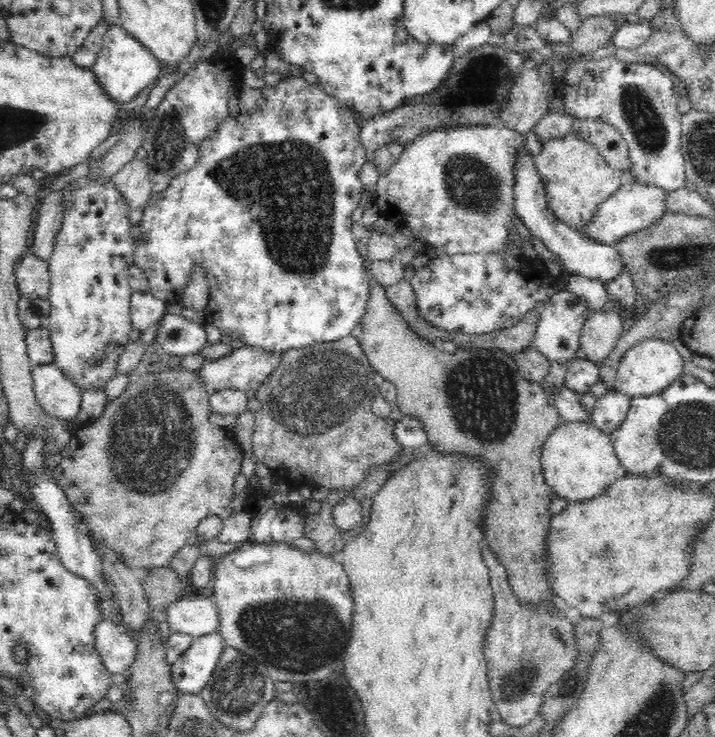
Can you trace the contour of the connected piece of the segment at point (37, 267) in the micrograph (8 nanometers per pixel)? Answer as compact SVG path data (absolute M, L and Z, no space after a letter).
M33 254L21 258L16 268L16 285L21 297L47 298L50 290L49 261Z

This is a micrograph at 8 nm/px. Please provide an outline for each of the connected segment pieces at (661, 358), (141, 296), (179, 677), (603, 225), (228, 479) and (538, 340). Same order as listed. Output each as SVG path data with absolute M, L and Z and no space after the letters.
M652 338L638 342L636 346L625 352L618 372L616 374L616 382L614 390L619 390L629 396L652 396L682 376L684 372L684 358L680 356L680 352L672 345L671 341Z
M132 292L131 325L133 330L143 332L154 326L165 315L166 301L151 292Z
M220 633L195 637L191 648L178 657L172 657L171 673L178 691L190 696L200 695L224 653L222 640Z
M625 179L624 184L610 196L597 211L592 222L582 230L588 237L603 245L614 245L628 234L644 230L656 224L667 210L668 191L655 186L642 185Z
M154 339L146 348L138 366L128 374L129 381L125 391L113 401L108 401L103 414L97 421L79 429L72 436L69 443L60 452L63 458L61 463L52 470L52 476L56 479L56 483L64 489L73 510L81 514L81 520L85 522L89 534L95 538L101 538L105 542L105 546L111 548L119 556L119 559L130 568L168 567L172 557L185 544L188 544L188 538L192 536L195 528L204 518L219 516L225 519L233 513L234 482L236 482L236 476L241 472L244 451L239 447L236 440L228 439L226 429L210 423L210 416L214 413L209 403L210 394L206 392L203 382L199 382L197 371L182 369L179 357L164 352Z
M566 290L555 292L544 308L539 311L539 321L532 346L537 348L542 355L551 361L564 361L566 363L580 357L580 341L584 320L588 318L589 308L584 305L584 300Z

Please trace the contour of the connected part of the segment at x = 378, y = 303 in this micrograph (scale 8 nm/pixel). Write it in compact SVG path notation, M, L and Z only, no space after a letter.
M371 275L371 290L368 298L368 306L366 306L366 312L362 317L363 333L358 338L365 352L369 363L373 366L375 372L378 372L383 378L392 382L397 388L397 397L395 404L399 411L402 411L403 415L410 415L418 418L424 424L426 434L428 437L428 443L434 447L438 453L460 453L460 455L470 455L470 457L478 458L478 460L486 460L490 464L494 464L496 468L496 480L492 482L490 490L488 490L488 510L484 516L484 522L482 526L486 526L486 540L490 544L490 550L497 556L500 564L504 566L508 575L508 582L511 584L512 590L516 595L516 598L522 604L553 604L559 603L556 594L552 591L550 583L548 582L546 573L546 536L548 534L548 528L550 528L550 522L542 522L542 520L550 520L549 504L551 500L555 498L553 490L546 484L545 476L541 467L541 452L546 439L554 432L554 429L560 424L560 417L557 408L551 404L548 392L543 388L541 383L533 383L526 380L523 376L520 376L520 370L516 366L516 361L512 358L512 354L504 352L498 348L458 348L453 353L443 351L443 349L432 342L428 342L425 338L418 336L409 326L404 322L404 319L400 316L400 313L391 305L391 302L386 296L384 286L376 283L376 279Z

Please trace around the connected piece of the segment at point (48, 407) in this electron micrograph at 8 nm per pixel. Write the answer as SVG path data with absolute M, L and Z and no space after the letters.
M56 363L33 367L31 375L35 397L46 415L62 422L76 421L84 390L65 375Z

